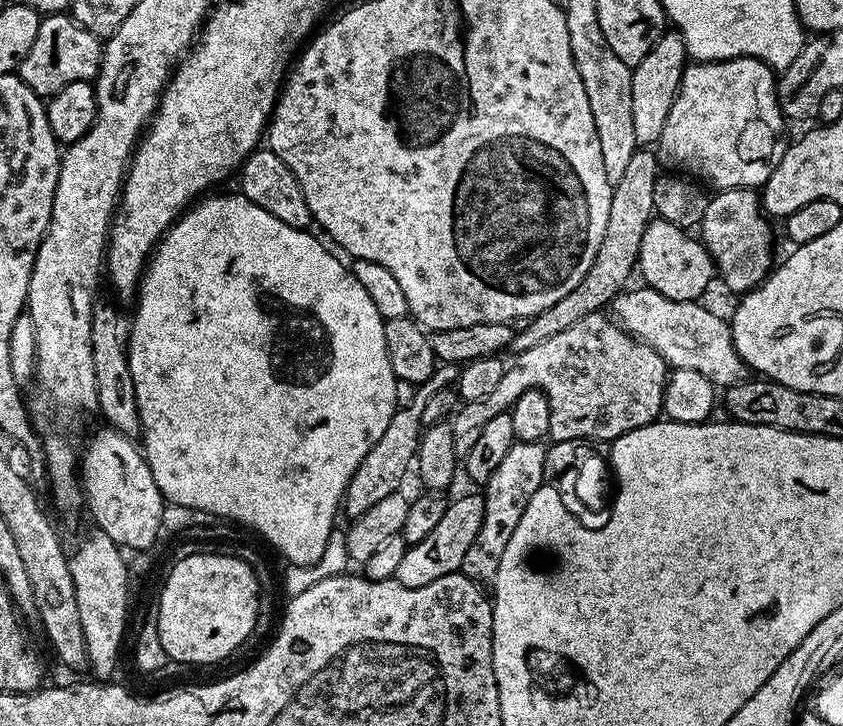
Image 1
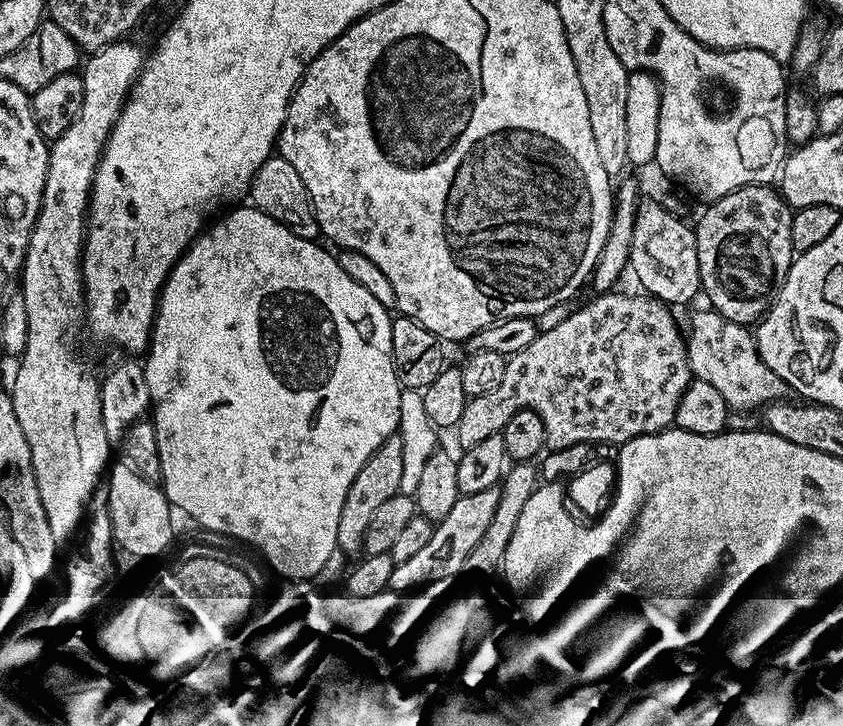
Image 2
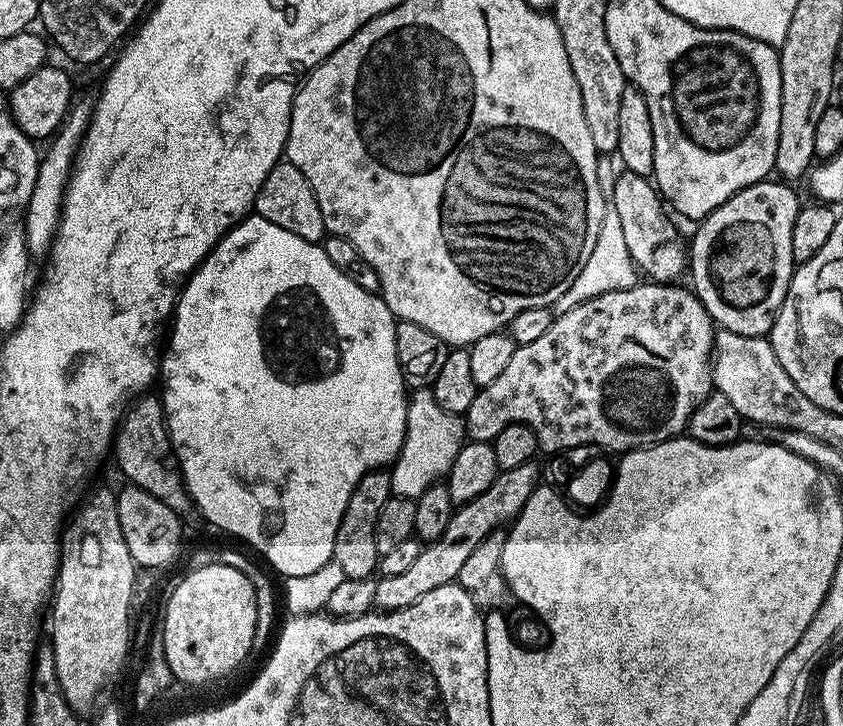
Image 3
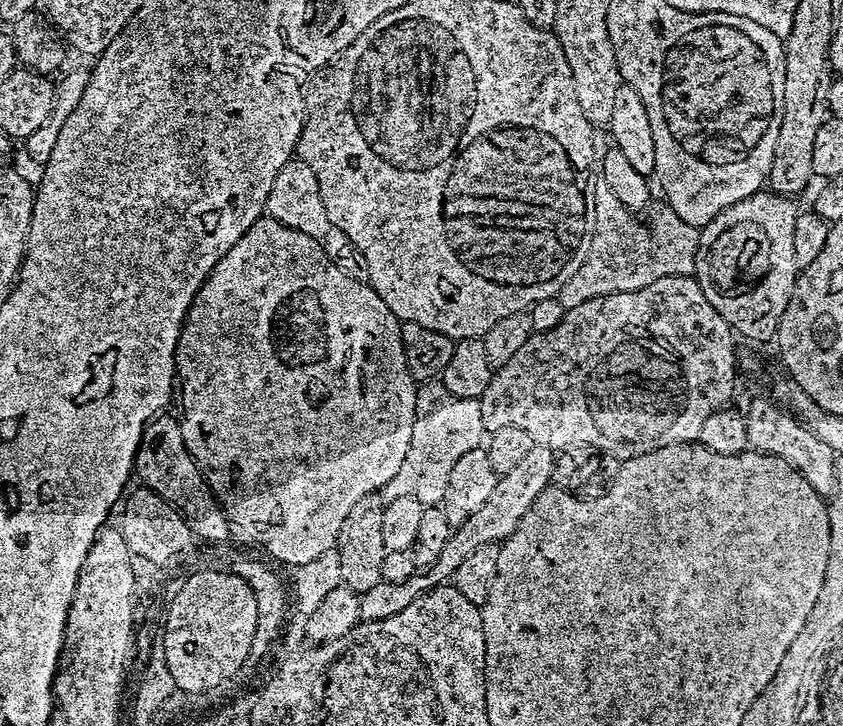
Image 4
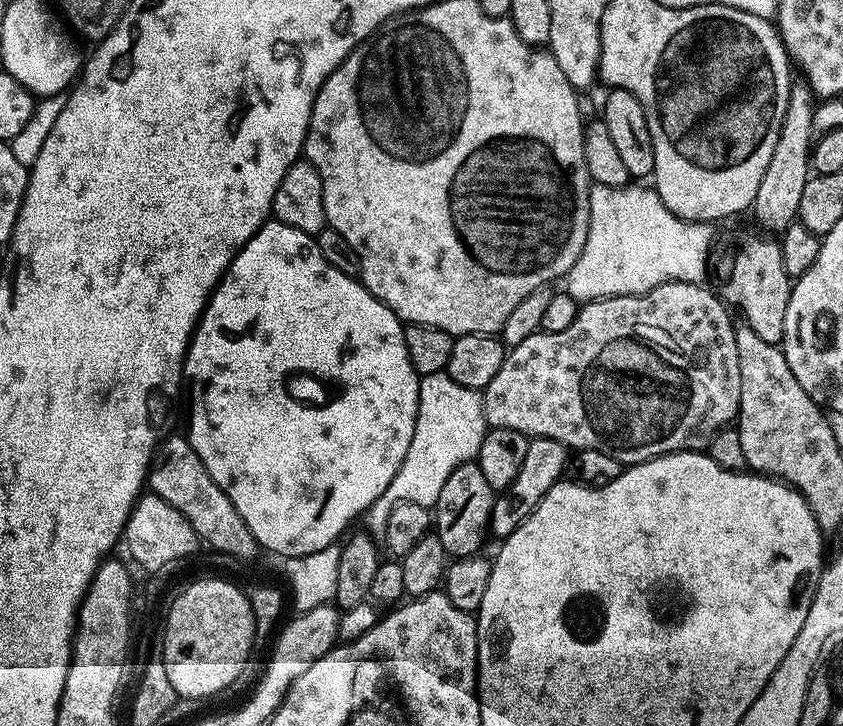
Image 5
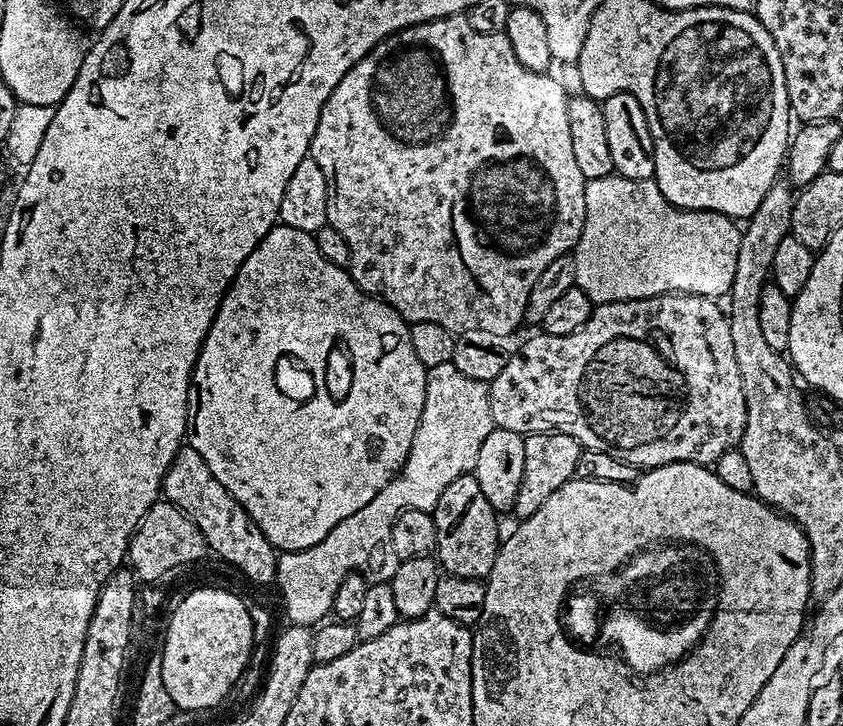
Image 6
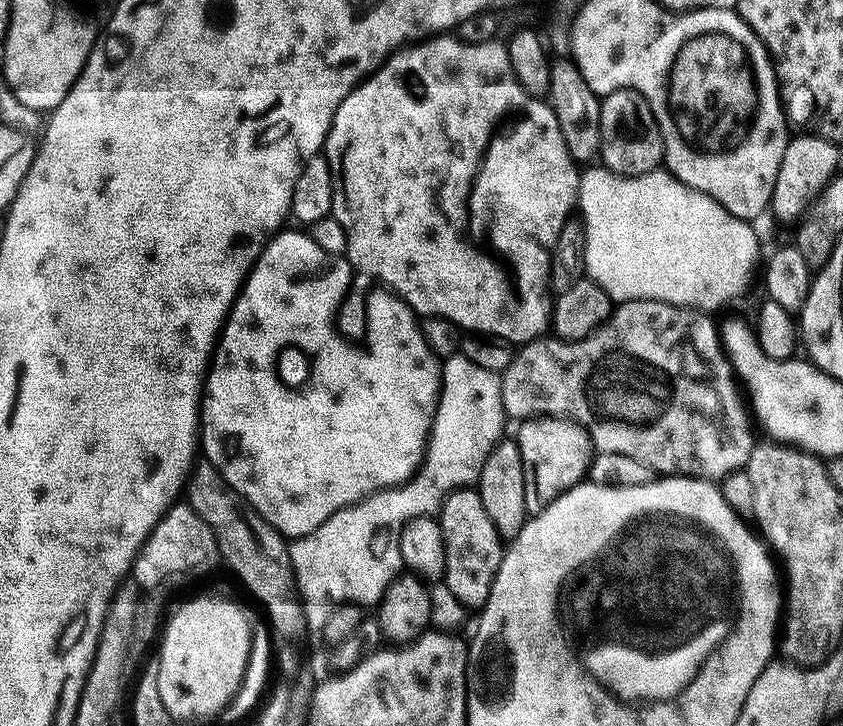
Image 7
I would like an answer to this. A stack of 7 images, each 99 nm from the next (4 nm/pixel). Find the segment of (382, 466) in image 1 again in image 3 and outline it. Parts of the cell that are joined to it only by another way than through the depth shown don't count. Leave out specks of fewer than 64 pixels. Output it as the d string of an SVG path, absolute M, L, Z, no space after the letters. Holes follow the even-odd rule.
M384 470L368 472L352 491L350 502L343 512L342 522L339 523L335 535L333 561L342 567L345 579L364 579L371 577L379 565L379 552L376 542L376 524L382 506L393 495L391 475Z

